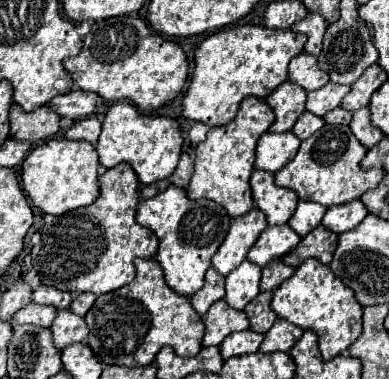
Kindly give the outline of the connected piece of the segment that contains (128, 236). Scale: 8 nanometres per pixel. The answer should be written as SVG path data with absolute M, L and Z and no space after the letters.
M118 163L112 169L106 169L104 175L100 175L100 195L90 207L74 209L66 215L54 217L54 221L44 223L40 229L40 241L32 247L32 265L36 273L40 275L44 285L56 287L60 291L70 293L82 293L90 291L94 295L110 293L114 289L120 289L134 281L134 259L136 257L154 257L158 251L158 237L136 223L136 207L140 199L140 181L132 167L128 163Z

